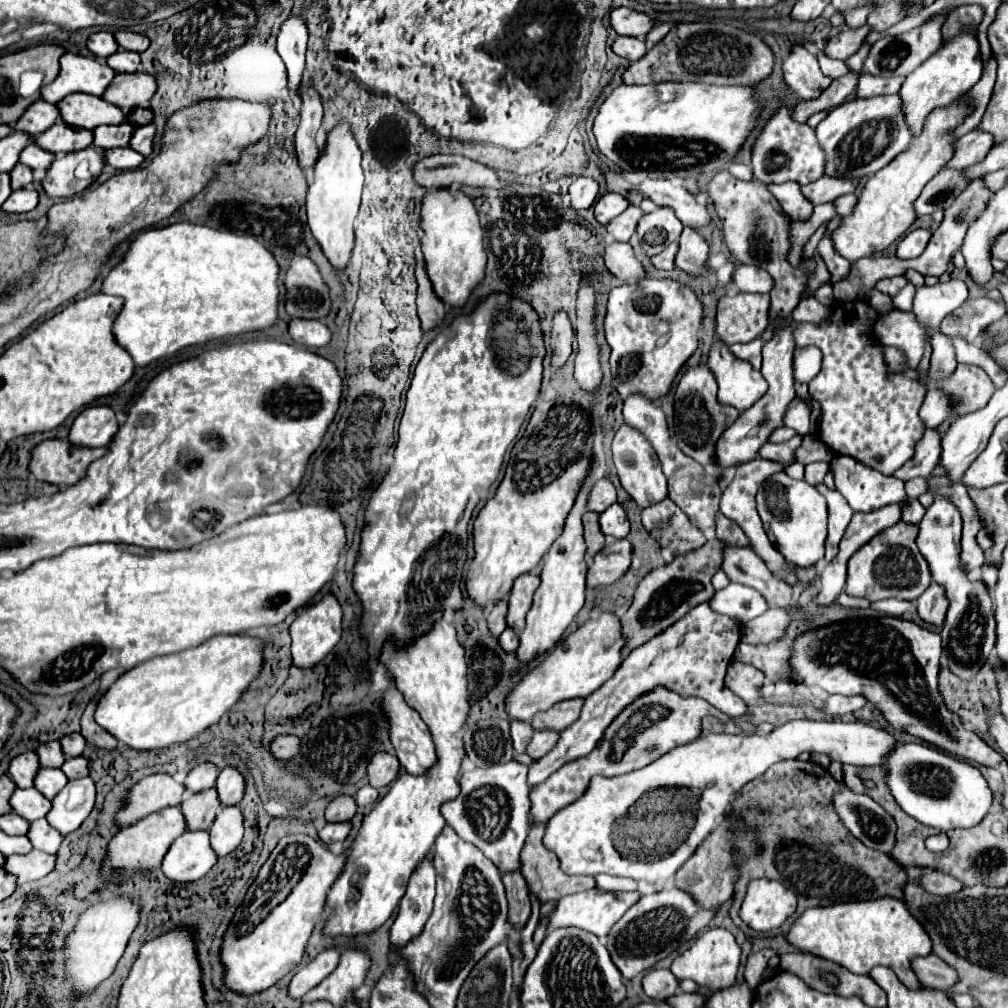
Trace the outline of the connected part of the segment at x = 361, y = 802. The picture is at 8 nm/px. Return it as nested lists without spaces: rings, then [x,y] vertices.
[[[363,786],[359,792],[357,792],[357,796],[355,796],[355,802],[357,802],[357,806],[369,806],[369,804],[373,804],[375,800],[377,800],[377,796],[379,796],[379,792],[373,788],[373,786]]]

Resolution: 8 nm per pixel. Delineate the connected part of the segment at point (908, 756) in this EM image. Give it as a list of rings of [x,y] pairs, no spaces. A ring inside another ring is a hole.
[[[917,742],[901,744],[889,756],[885,768],[889,770],[887,784],[893,798],[909,816],[919,820],[921,824],[939,828],[943,832],[951,828],[973,828],[991,810],[993,792],[979,768],[941,750]]]

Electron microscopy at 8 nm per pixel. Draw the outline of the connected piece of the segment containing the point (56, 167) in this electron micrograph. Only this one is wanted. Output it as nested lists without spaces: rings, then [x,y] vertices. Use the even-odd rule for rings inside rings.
[[[91,146],[79,152],[59,154],[49,166],[41,186],[49,198],[69,198],[83,192],[103,170],[103,154]]]

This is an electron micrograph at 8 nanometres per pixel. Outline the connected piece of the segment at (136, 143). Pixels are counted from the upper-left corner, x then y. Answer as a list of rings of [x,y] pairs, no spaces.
[[[153,124],[137,126],[133,130],[133,140],[129,140],[129,148],[133,148],[135,152],[139,152],[143,156],[149,156],[151,146],[153,146],[153,136],[155,136],[155,126]]]

